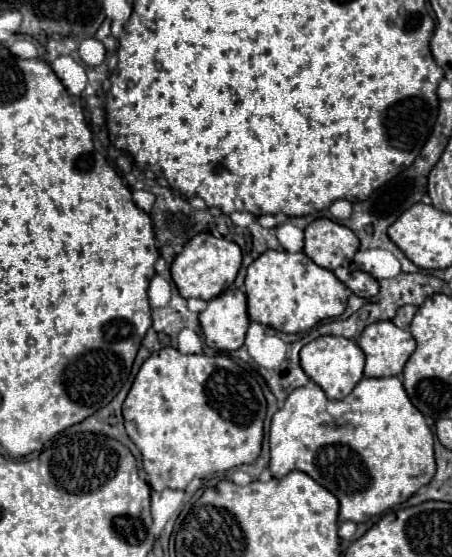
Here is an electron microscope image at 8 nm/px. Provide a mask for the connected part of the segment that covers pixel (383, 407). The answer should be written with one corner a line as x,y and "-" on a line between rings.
397,376
363,378
347,398
329,401
328,404
325,392
315,382
309,382
303,388
295,388
285,400
285,406
271,420
269,470
275,478
283,478
291,470
301,470
309,474
323,488
327,488
337,496
341,504
339,522
351,520
359,524
359,522
367,522
377,514
387,512
397,504
403,504
421,486
431,482
435,474
433,442
435,440
431,428
425,424
423,414
409,402
403,382

